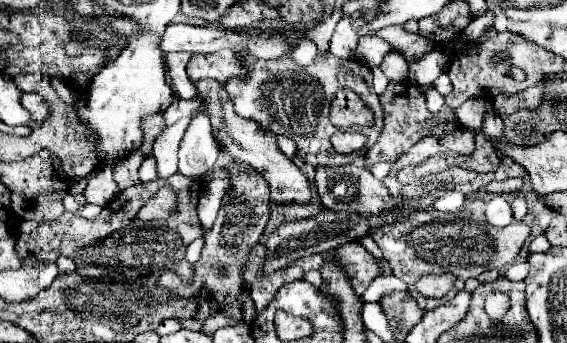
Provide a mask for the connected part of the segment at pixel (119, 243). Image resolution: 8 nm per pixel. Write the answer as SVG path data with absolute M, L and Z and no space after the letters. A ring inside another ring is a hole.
M173 174L169 180L161 180L161 186L167 186L175 192L177 202L171 214L163 220L139 220L127 216L127 206L121 194L115 200L115 206L103 208L97 218L85 220L73 216L65 210L59 220L41 222L39 228L31 234L19 234L17 252L27 262L25 254L33 252L37 256L45 256L45 260L57 260L61 254L71 256L77 264L77 272L81 276L113 276L113 278L139 278L149 276L159 270L171 268L175 262L185 258L187 246L203 234L199 218L197 218L197 198L201 194L201 182Z

